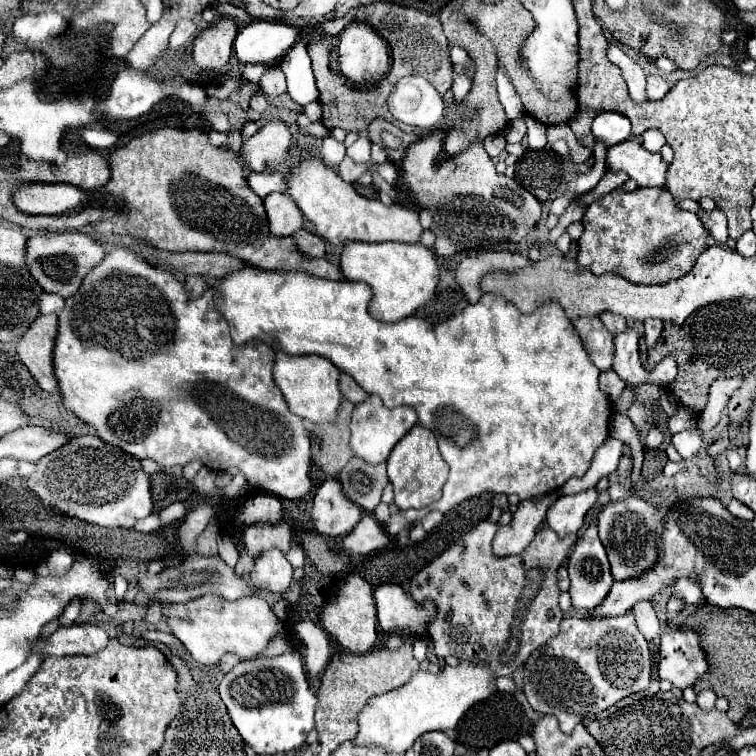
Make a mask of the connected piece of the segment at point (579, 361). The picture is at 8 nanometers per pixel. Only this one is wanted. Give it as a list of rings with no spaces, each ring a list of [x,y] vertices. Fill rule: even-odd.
[[[245,265],[237,271],[231,271],[229,275],[217,279],[211,287],[215,289],[217,311],[227,319],[235,345],[247,345],[255,339],[263,341],[265,345],[271,345],[271,337],[273,337],[273,345],[277,345],[277,349],[281,349],[283,353],[289,353],[289,355],[315,353],[315,355],[331,359],[341,371],[351,375],[367,393],[379,395],[383,405],[389,409],[399,407],[399,405],[411,405],[419,415],[419,423],[435,433],[439,453],[451,467],[447,483],[443,487],[443,497],[441,497],[441,501],[437,501],[433,505],[433,509],[439,509],[443,513],[447,513],[449,509],[453,509],[461,501],[471,499],[471,497],[481,495],[481,493],[487,493],[487,491],[505,493],[505,495],[515,493],[515,495],[519,495],[519,499],[531,499],[535,495],[555,491],[567,479],[583,477],[587,473],[595,451],[609,435],[609,419],[611,419],[613,411],[611,411],[611,401],[599,389],[599,383],[597,383],[599,369],[593,367],[593,361],[589,359],[587,351],[583,349],[583,343],[581,343],[577,329],[567,319],[567,315],[559,303],[549,303],[549,305],[537,309],[535,313],[525,315],[513,303],[509,303],[505,297],[495,295],[495,293],[485,293],[479,303],[467,305],[461,313],[457,313],[451,319],[445,319],[441,323],[435,323],[435,325],[421,319],[421,317],[407,317],[407,319],[401,319],[399,323],[385,323],[385,321],[377,321],[369,315],[373,291],[363,281],[349,281],[349,279],[331,281],[331,279],[313,277],[313,275],[303,273],[303,271],[273,271],[273,269],[269,271],[269,269],[261,269],[255,265]]]

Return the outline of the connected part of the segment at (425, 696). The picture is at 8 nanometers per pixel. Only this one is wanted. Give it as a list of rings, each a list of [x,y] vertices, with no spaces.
[[[461,661],[457,667],[445,667],[439,673],[417,671],[411,679],[393,691],[387,691],[359,711],[359,731],[351,743],[359,747],[379,747],[387,753],[401,755],[413,747],[425,731],[451,731],[457,727],[461,717],[479,701],[491,697],[497,689],[493,683],[495,675],[487,665],[473,665]]]

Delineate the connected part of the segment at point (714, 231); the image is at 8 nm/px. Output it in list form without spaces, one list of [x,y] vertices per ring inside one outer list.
[[[715,209],[711,213],[705,213],[705,225],[711,229],[711,237],[717,243],[725,243],[727,241],[727,217],[721,209]]]

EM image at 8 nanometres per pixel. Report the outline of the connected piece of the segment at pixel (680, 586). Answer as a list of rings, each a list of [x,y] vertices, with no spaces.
[[[682,577],[673,585],[671,596],[683,599],[686,605],[696,605],[702,598],[700,583],[696,577]]]

